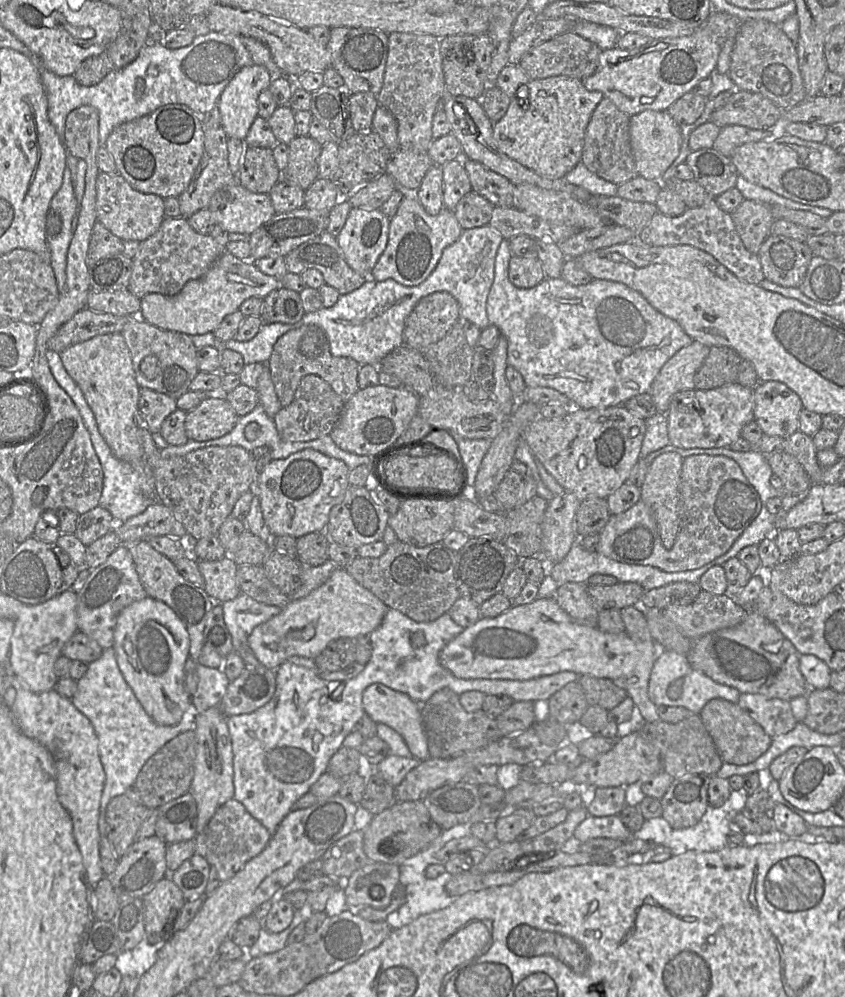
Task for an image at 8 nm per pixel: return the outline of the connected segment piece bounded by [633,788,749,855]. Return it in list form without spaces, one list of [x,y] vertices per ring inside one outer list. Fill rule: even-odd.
[[[743,788],[732,790],[728,800],[721,807],[709,805],[701,820],[696,825],[688,828],[675,829],[663,817],[645,819],[642,827],[633,833],[633,837],[650,841],[656,846],[669,848],[672,855],[688,850],[709,852],[722,850],[729,846],[731,832],[742,832],[734,822],[734,818],[744,809],[748,796]]]

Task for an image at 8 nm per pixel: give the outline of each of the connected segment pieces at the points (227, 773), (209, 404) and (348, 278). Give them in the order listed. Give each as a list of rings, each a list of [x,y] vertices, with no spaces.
[[[211,707],[196,714],[193,730],[196,734],[194,777],[189,793],[197,805],[197,834],[205,828],[216,810],[234,797],[234,768],[232,741],[226,716],[219,707]]]
[[[219,391],[187,412],[185,432],[189,440],[216,439],[228,434],[238,419],[239,415]]]
[[[327,232],[301,244],[284,256],[287,272],[300,275],[306,269],[318,270],[324,283],[335,288],[340,295],[361,287],[371,274],[354,271],[345,261],[336,237]]]

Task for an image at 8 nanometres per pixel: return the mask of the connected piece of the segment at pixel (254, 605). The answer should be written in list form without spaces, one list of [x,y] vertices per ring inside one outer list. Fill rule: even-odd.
[[[243,593],[221,605],[225,625],[233,640],[233,651],[247,644],[247,638],[256,626],[278,615],[282,609],[257,602]]]

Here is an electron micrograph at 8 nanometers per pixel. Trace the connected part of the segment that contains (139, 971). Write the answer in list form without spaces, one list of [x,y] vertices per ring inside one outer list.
[[[146,939],[142,940],[133,949],[117,954],[115,968],[123,976],[140,978],[155,964],[158,952],[165,943],[166,941],[150,943]]]

